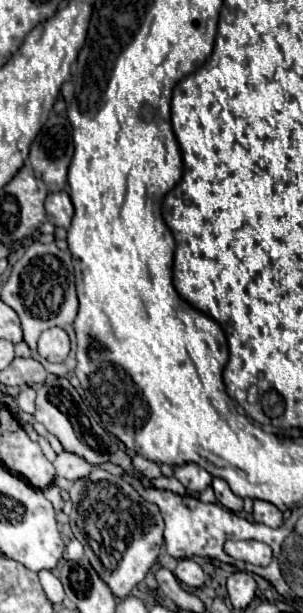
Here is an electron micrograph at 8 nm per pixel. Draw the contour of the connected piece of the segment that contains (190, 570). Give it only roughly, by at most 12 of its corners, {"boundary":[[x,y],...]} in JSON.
{"boundary":[[179,561],[174,574],[191,589],[202,588],[207,579],[198,562]]}

